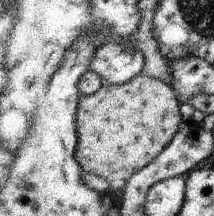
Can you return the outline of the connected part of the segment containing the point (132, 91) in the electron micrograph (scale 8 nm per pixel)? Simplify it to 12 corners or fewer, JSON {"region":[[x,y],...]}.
{"region":[[143,73],[83,96],[76,158],[128,182],[184,122],[180,94]]}

